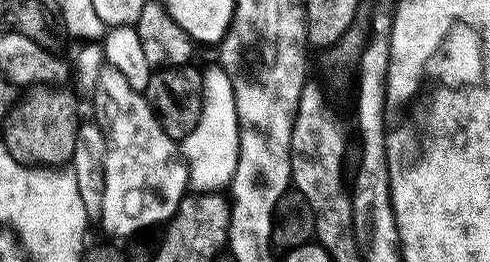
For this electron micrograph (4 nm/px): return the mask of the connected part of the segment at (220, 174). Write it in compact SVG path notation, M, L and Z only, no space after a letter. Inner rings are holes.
M218 64L203 67L204 103L200 122L182 139L184 146L183 161L186 163L188 185L196 192L220 192L231 183L236 167L238 144L240 143L240 125L236 119L236 101L230 76Z

